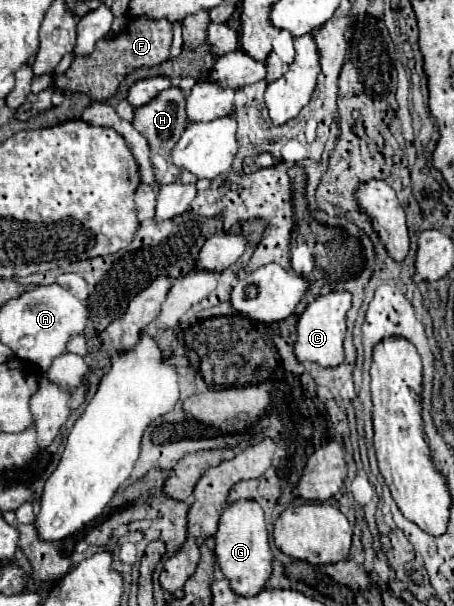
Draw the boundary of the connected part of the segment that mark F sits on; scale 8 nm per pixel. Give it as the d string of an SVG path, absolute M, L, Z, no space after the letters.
M137 19L135 23L127 25L127 31L121 31L115 39L99 39L95 51L87 57L75 57L71 67L57 77L57 87L65 91L81 91L87 93L91 99L105 101L113 97L119 83L131 71L139 67L155 67L169 59L169 47L173 41L173 25L165 19L151 21L151 19Z

